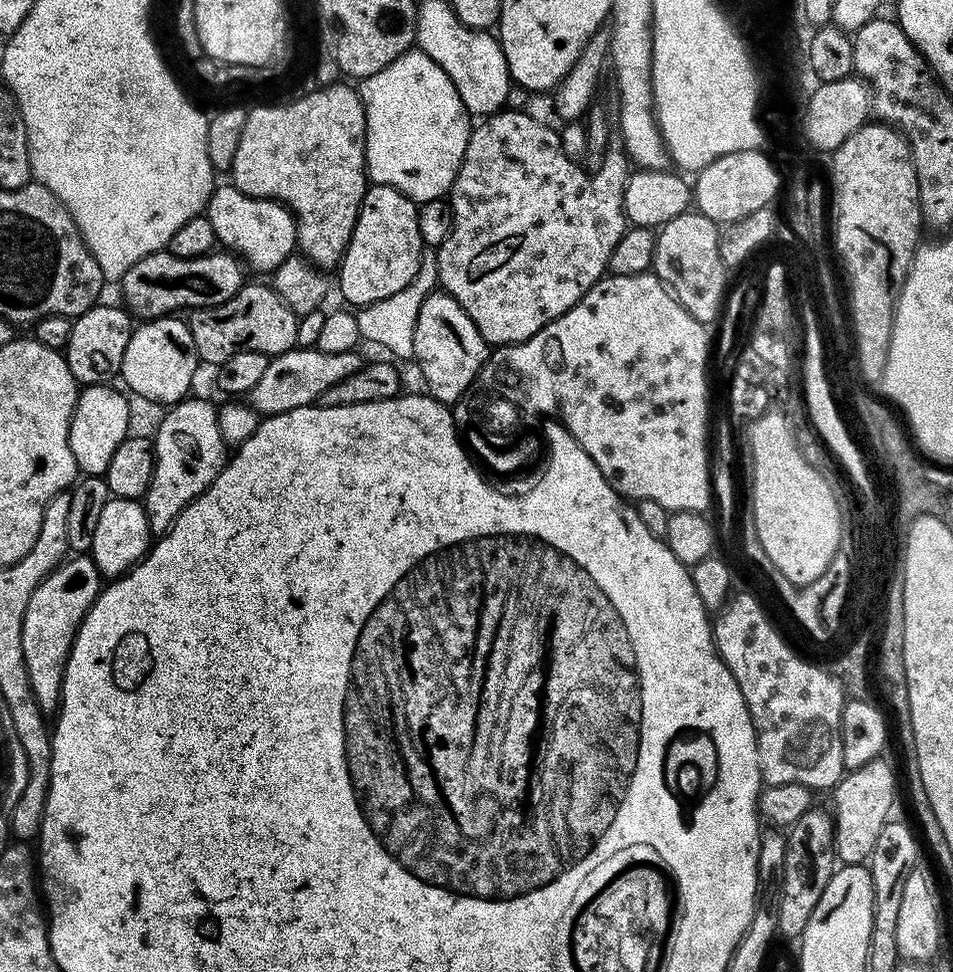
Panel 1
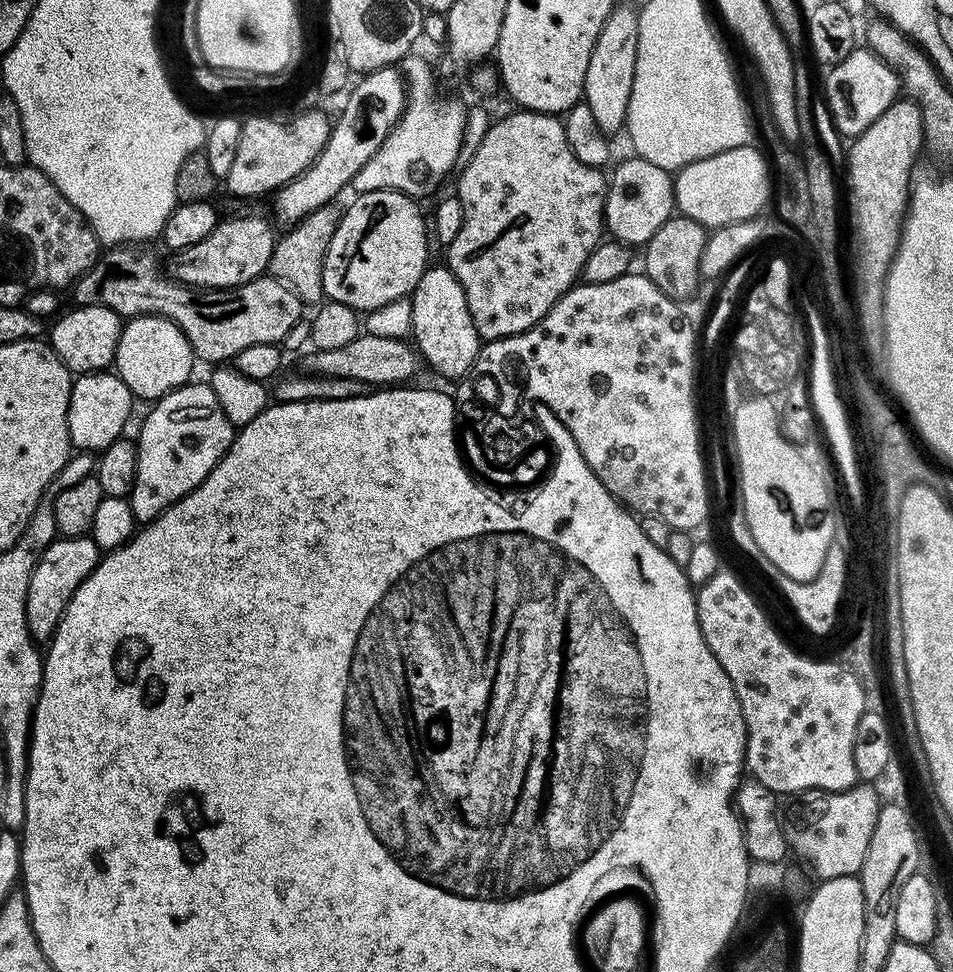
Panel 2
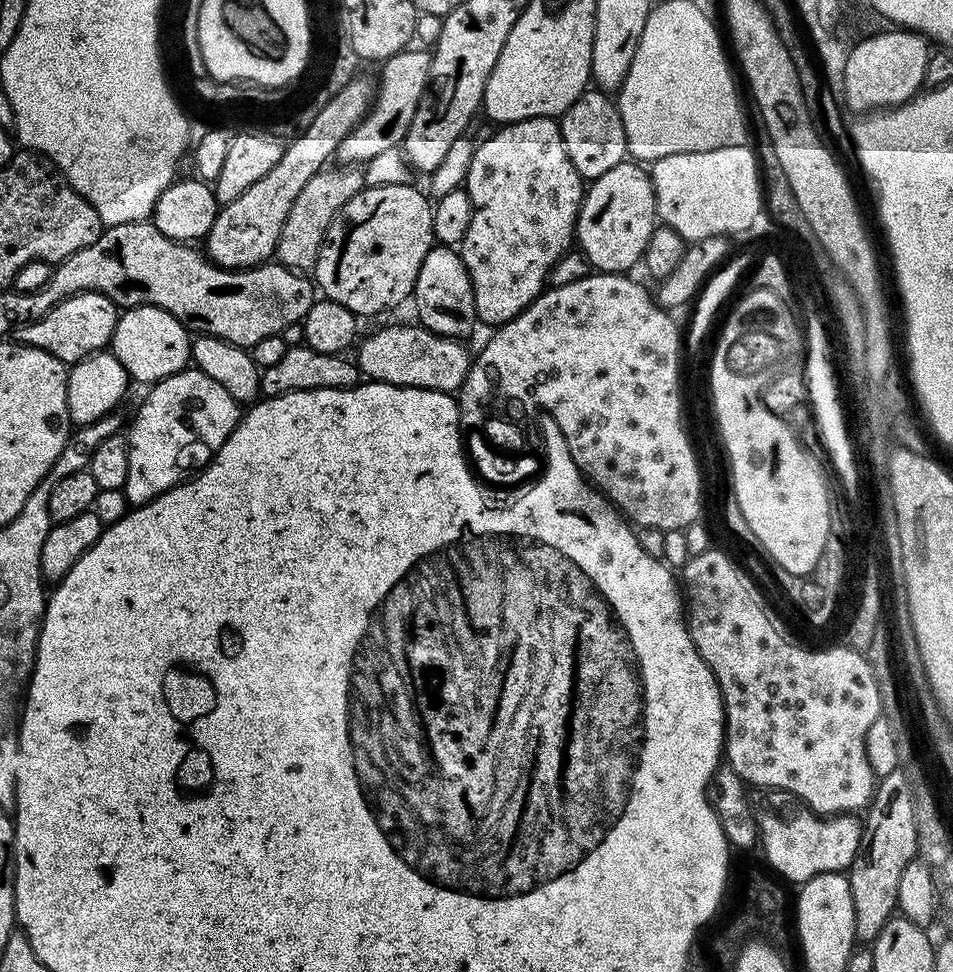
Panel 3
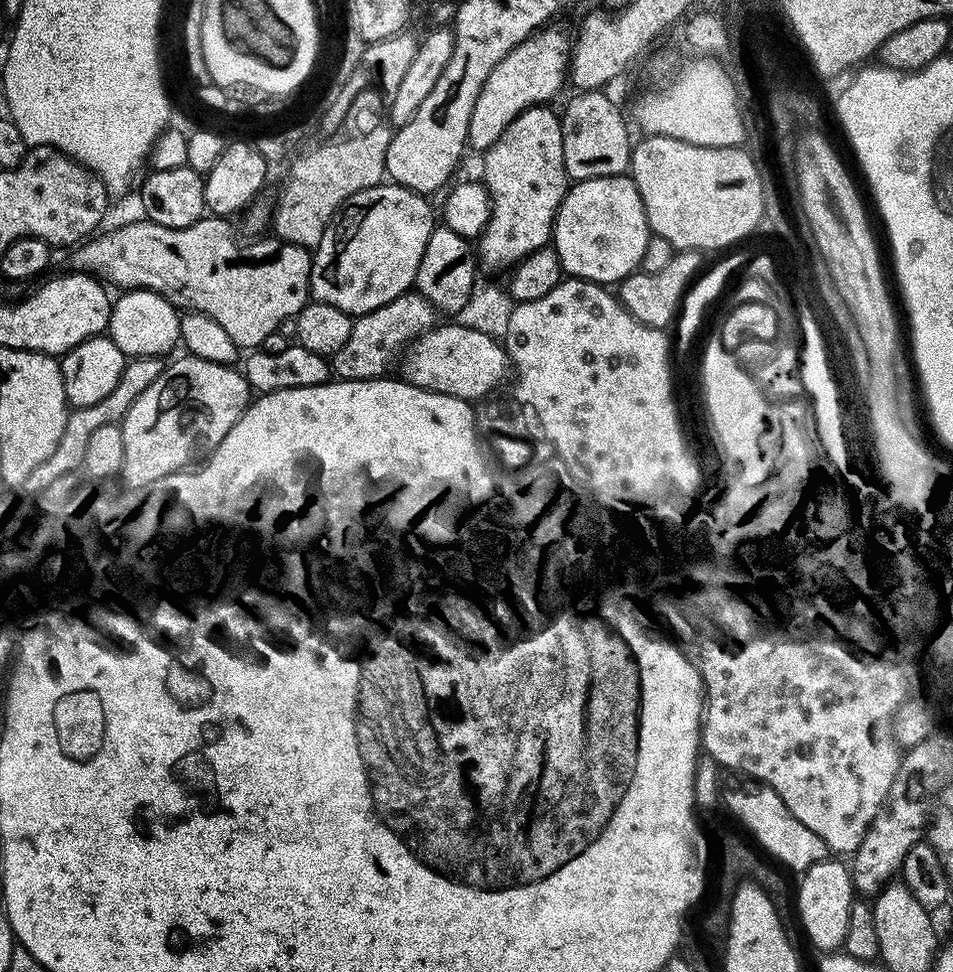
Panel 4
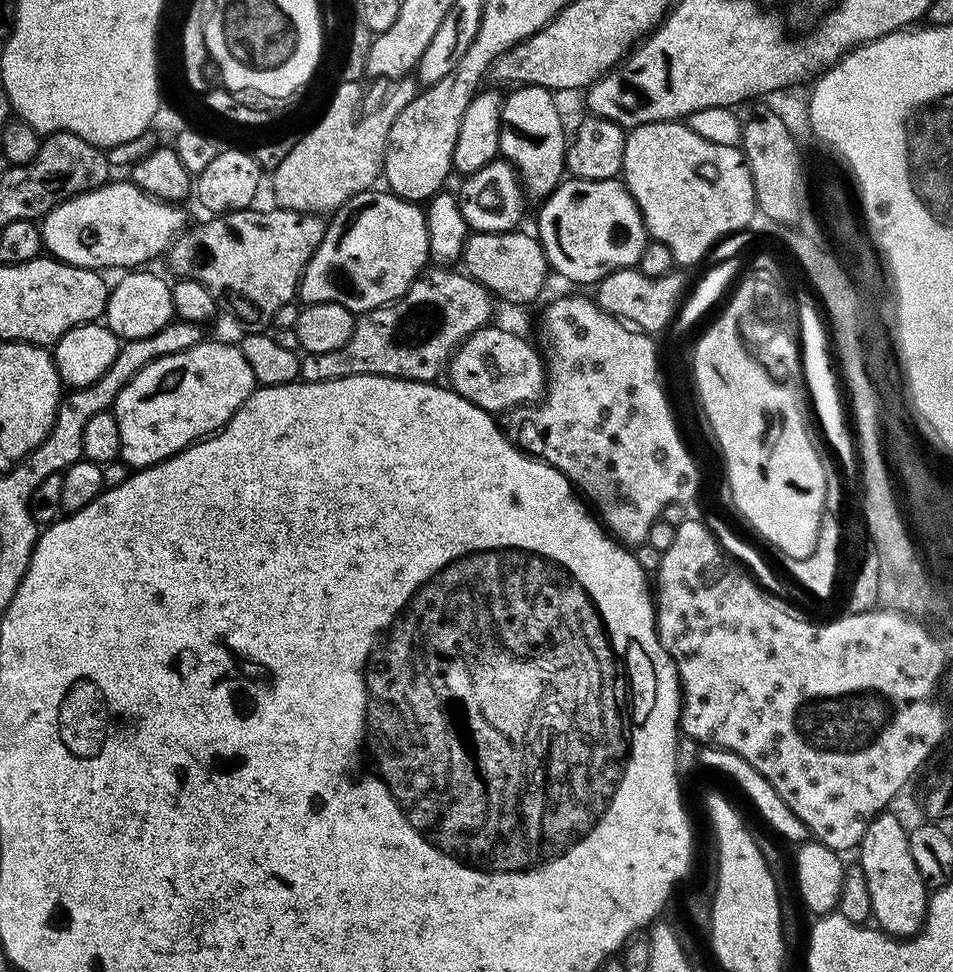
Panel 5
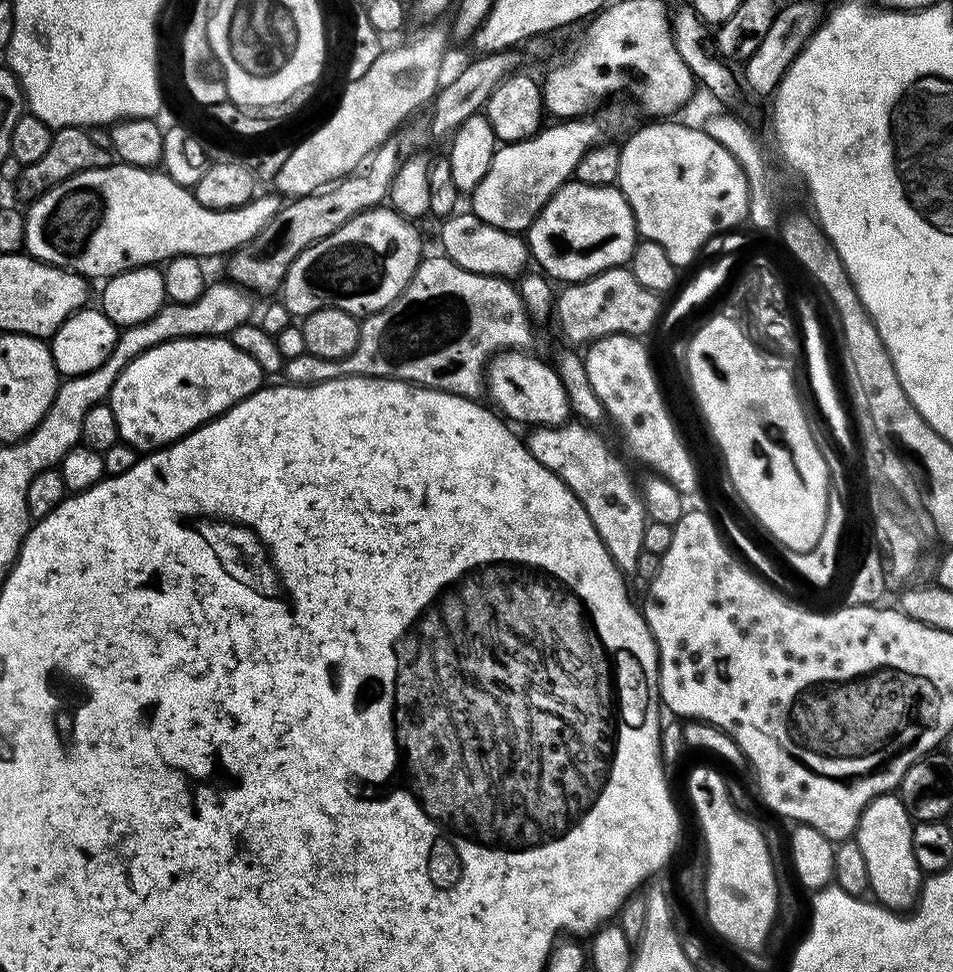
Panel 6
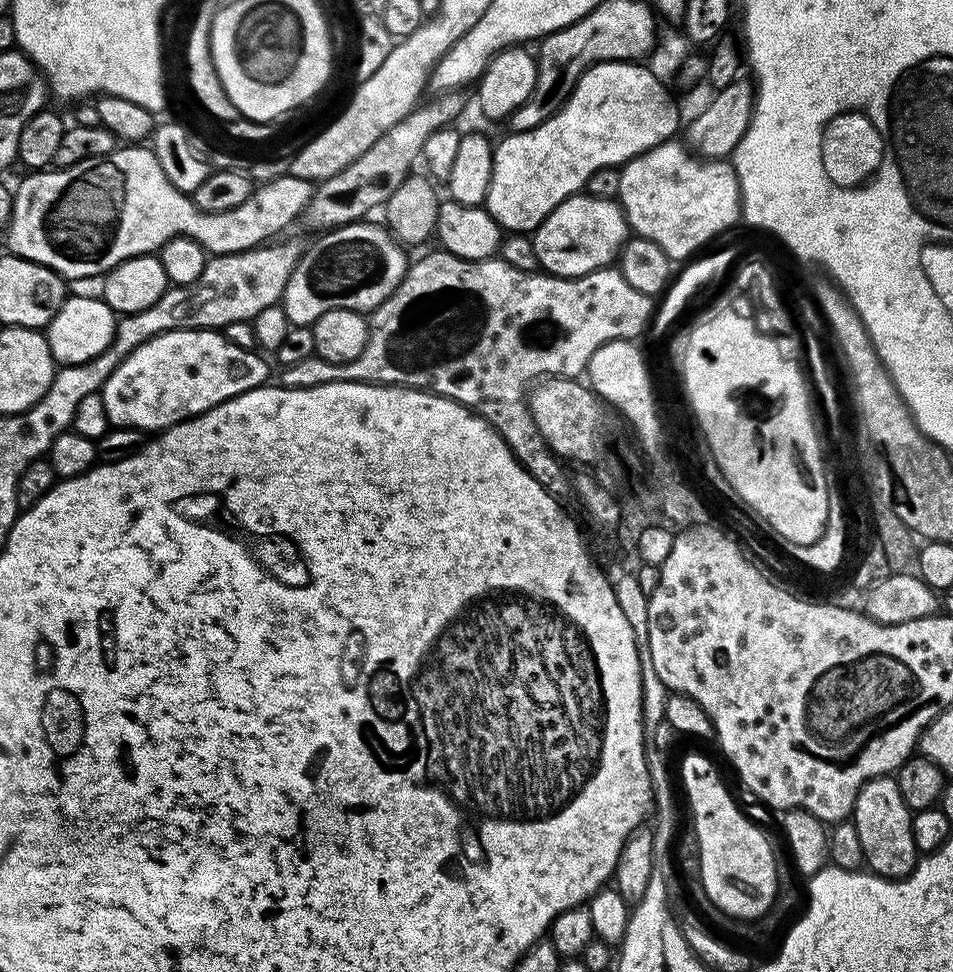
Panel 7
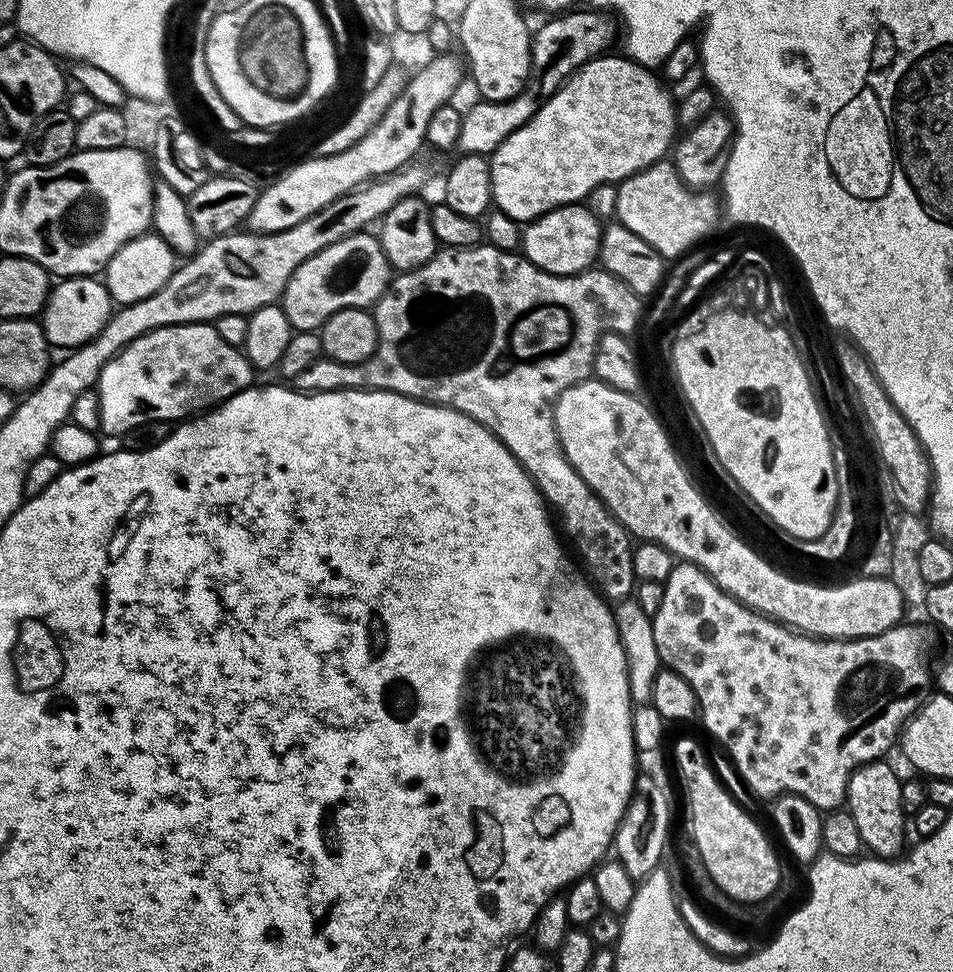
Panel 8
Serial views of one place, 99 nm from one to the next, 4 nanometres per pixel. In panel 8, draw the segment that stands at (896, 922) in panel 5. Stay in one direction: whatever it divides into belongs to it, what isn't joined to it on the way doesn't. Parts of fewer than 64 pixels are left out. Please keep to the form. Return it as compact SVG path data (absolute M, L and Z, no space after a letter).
M883 759L874 760L852 771L848 779L846 809L858 828L861 845L877 857L892 858L905 847L906 809L902 802L901 777L896 777L895 770L884 763Z

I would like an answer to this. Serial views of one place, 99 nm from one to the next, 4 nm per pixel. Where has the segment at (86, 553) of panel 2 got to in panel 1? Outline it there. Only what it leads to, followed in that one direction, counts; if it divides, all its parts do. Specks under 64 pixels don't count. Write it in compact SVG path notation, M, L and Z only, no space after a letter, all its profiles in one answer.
M72 554L37 586L34 594L30 594L30 602L22 618L22 658L30 678L30 690L40 711L45 714L59 709L64 663L68 661L72 640L88 613L88 607L100 595L101 587L102 573L96 568L91 555Z

